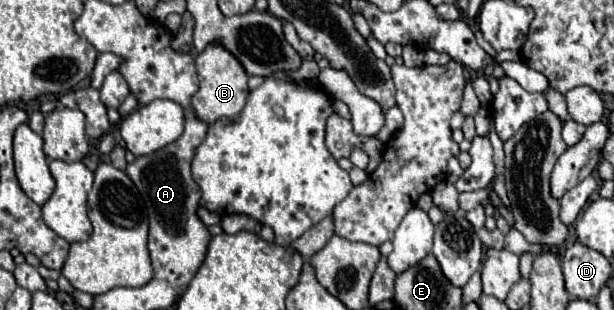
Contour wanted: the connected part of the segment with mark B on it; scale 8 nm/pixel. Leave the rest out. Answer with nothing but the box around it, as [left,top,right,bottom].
[191,41,249,125]

